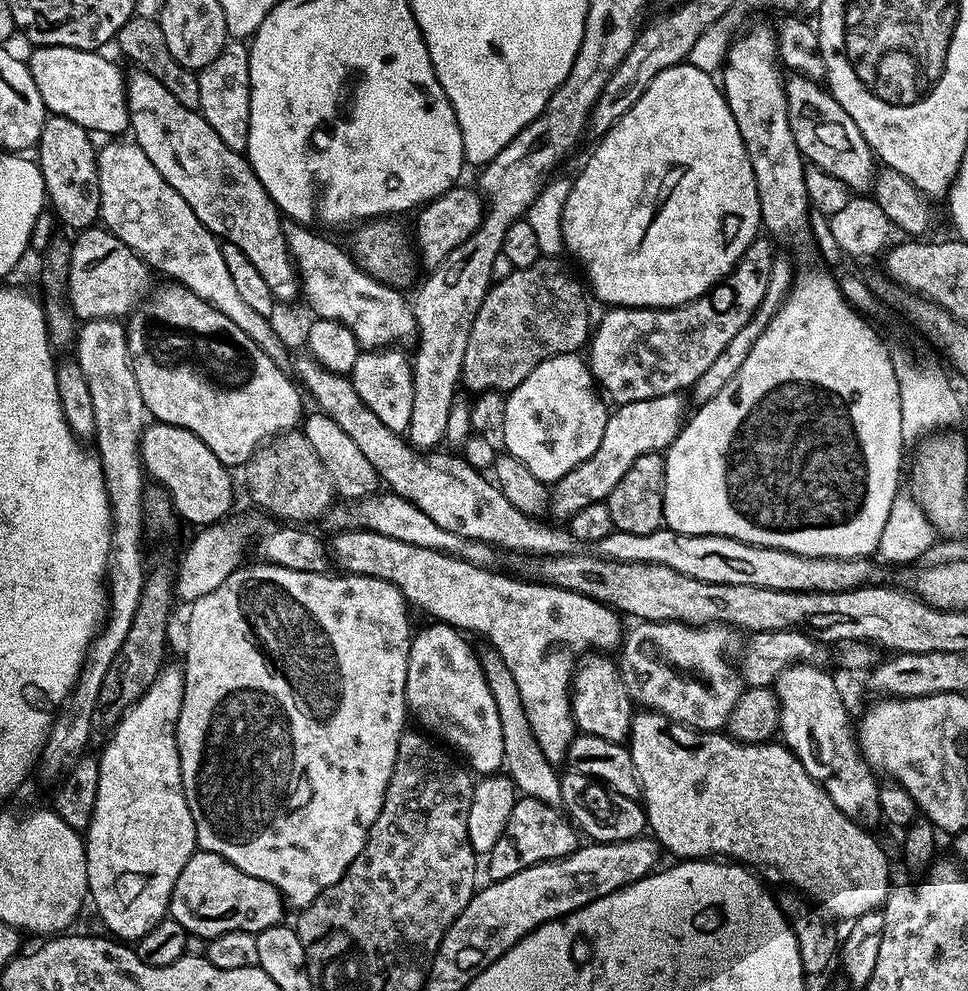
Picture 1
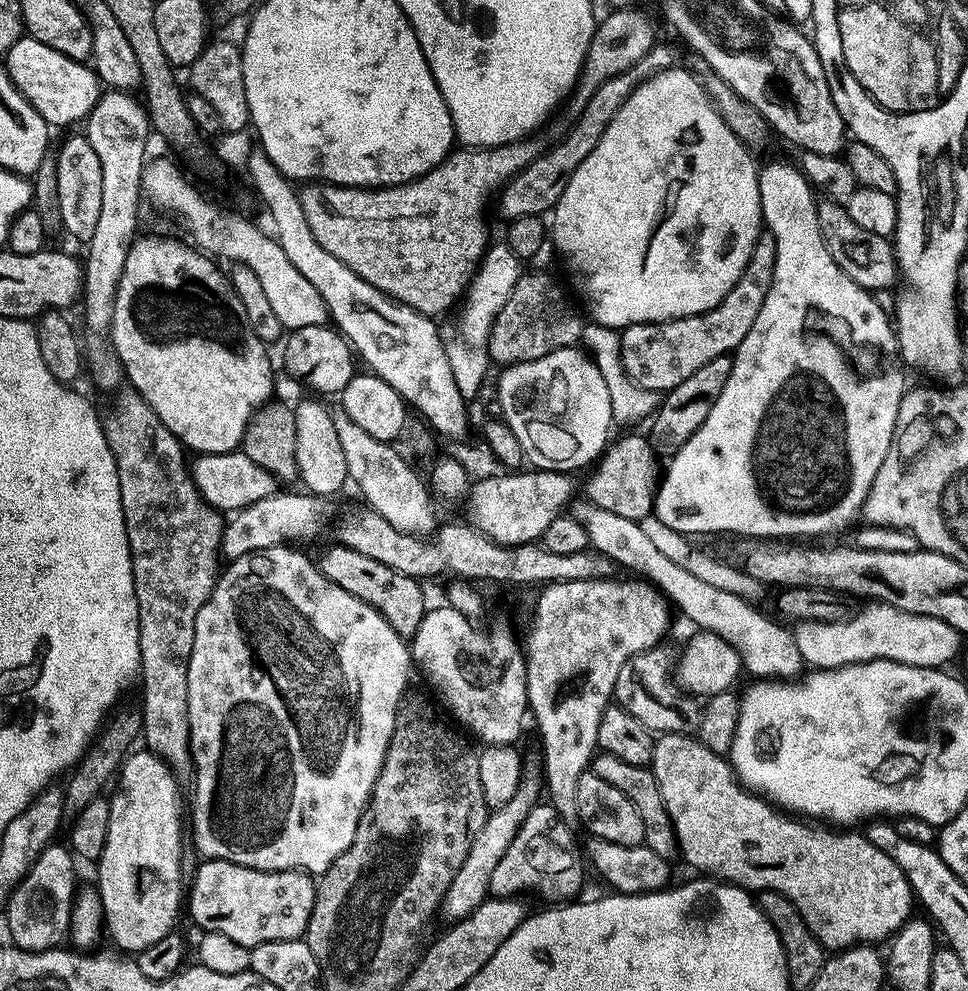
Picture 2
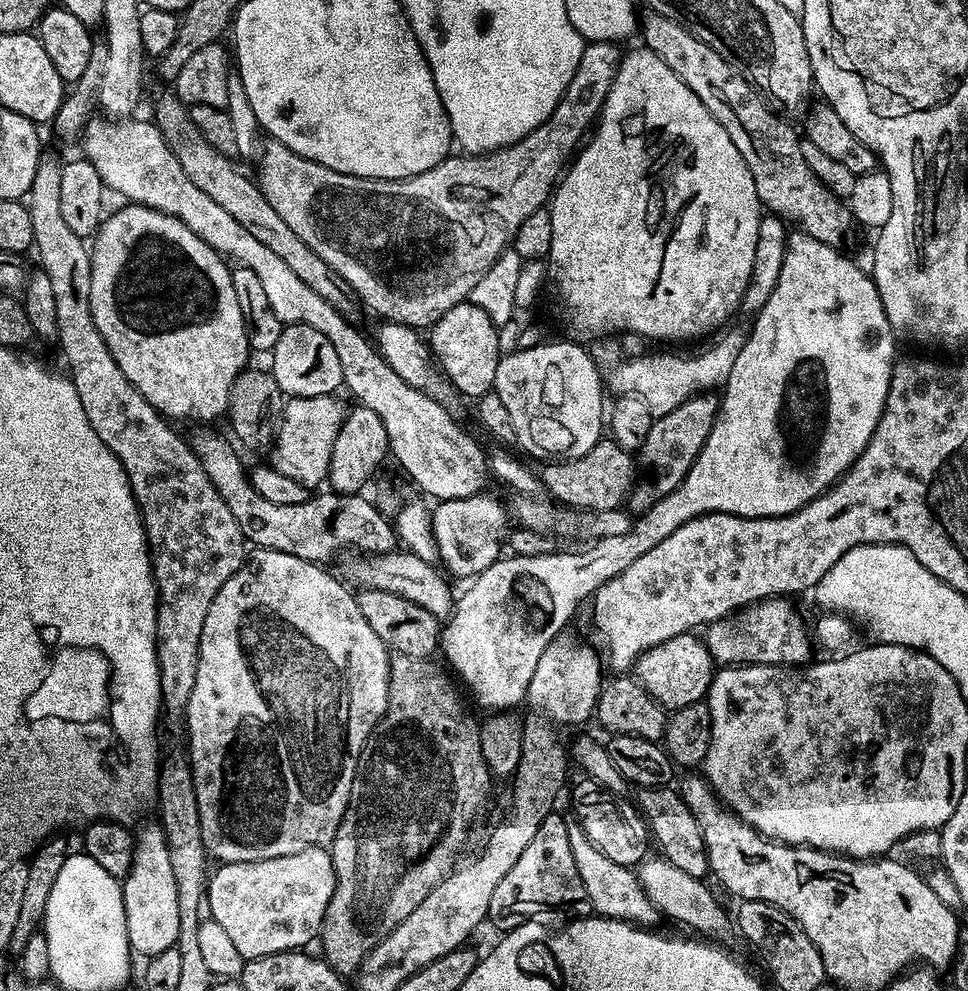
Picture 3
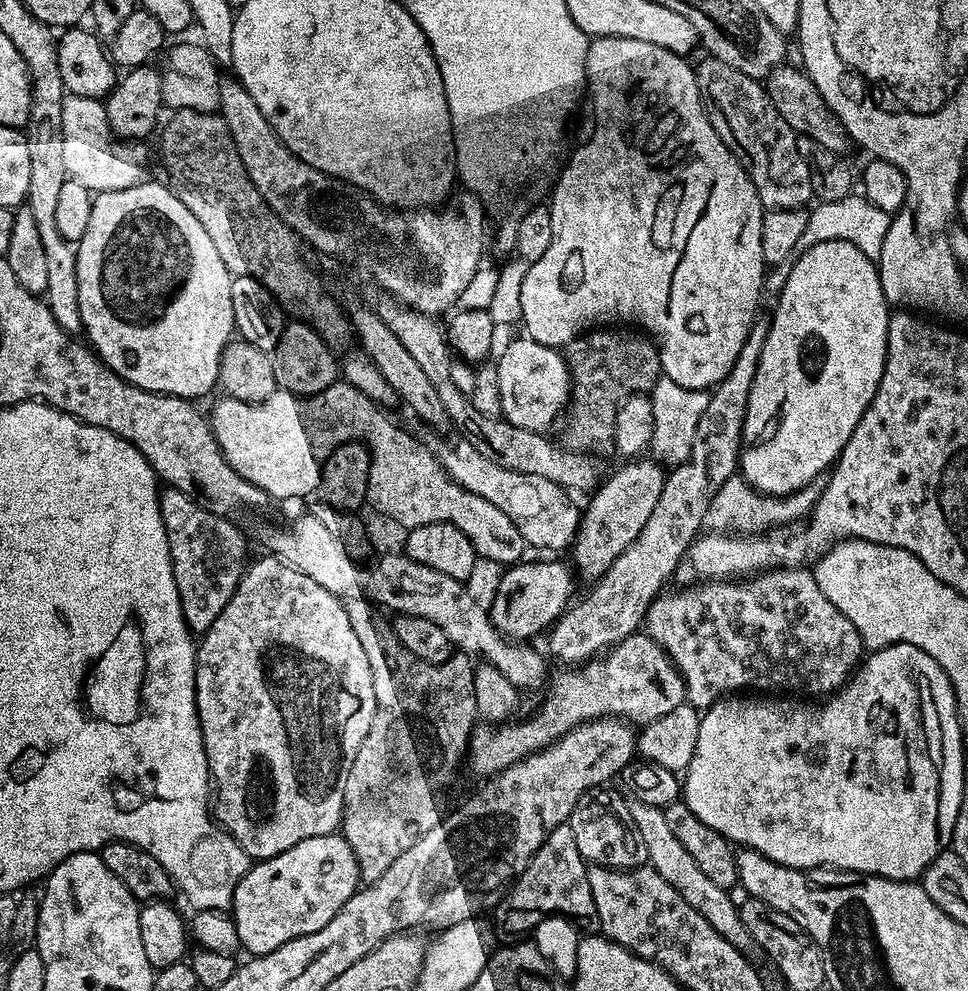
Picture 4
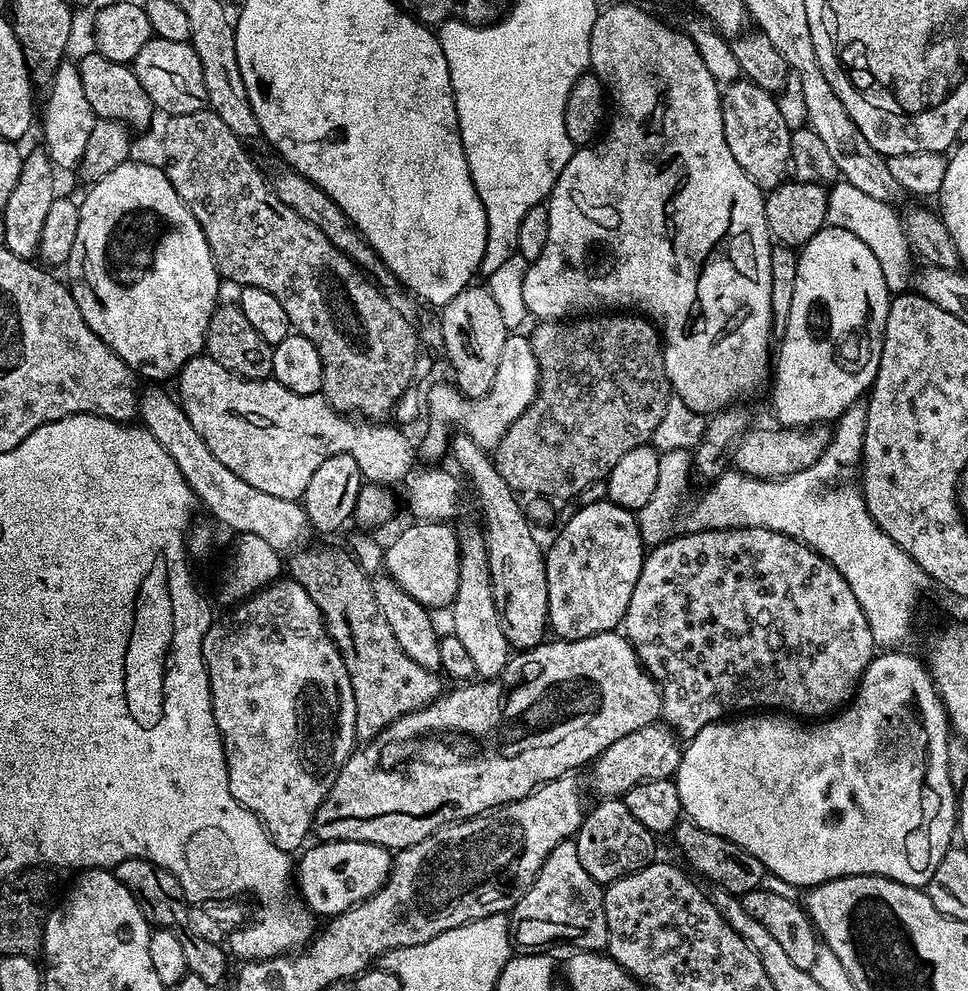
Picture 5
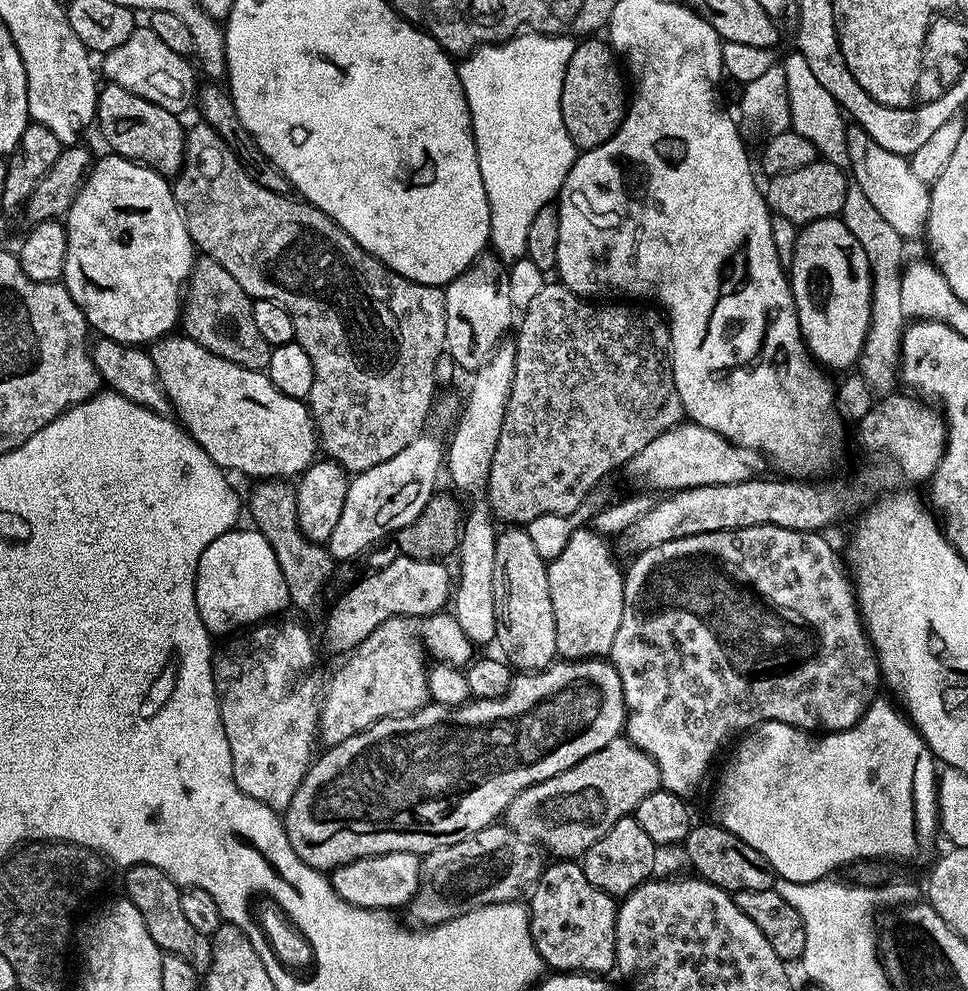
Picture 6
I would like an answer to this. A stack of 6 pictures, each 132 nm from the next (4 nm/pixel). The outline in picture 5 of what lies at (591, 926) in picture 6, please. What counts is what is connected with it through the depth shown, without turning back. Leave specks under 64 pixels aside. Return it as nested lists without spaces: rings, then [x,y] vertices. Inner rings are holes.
[[[575,839],[558,842],[542,862],[542,870],[522,894],[510,913],[512,943],[520,950],[540,950],[543,944],[565,940],[573,949],[582,952],[600,952],[608,946],[608,927],[604,909],[604,888],[578,862]]]

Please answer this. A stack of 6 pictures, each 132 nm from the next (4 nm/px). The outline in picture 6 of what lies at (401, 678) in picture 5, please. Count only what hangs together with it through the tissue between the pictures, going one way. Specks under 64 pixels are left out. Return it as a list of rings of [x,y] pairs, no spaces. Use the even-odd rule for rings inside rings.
[[[287,479],[261,480],[253,483],[252,493],[246,496],[246,512],[252,515],[251,523],[256,531],[270,542],[270,550],[274,550],[274,558],[278,558],[278,566],[282,570],[282,578],[286,578],[286,590],[291,607],[312,608],[320,600],[328,579],[332,576],[334,561],[327,547],[307,540],[298,526],[298,510],[296,509],[296,490]]]

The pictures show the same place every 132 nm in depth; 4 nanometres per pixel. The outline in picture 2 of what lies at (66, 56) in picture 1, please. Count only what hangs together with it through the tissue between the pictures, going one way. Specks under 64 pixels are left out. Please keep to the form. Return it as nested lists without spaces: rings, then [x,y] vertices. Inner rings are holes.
[[[27,34],[10,46],[6,53],[6,67],[14,86],[42,114],[49,126],[56,124],[76,124],[87,121],[88,115],[102,95],[102,82],[87,63],[66,58],[58,50],[50,50],[46,42],[38,42]]]

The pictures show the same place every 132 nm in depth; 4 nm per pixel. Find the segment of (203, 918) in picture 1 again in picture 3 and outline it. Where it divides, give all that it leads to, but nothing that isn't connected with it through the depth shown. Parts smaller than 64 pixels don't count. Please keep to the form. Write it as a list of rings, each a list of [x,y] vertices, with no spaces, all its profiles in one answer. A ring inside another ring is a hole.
[[[327,847],[307,848],[306,850],[298,850],[298,854],[286,854],[282,858],[266,858],[258,862],[234,862],[233,864],[221,863],[220,868],[211,873],[206,883],[206,912],[214,922],[218,922],[218,926],[222,926],[222,930],[226,930],[226,935],[234,942],[238,954],[242,954],[245,960],[253,960],[254,958],[262,958],[270,954],[278,954],[279,952],[294,952],[297,950],[307,949],[308,943],[315,941],[320,935],[320,927],[324,921],[326,906],[330,904],[330,898],[334,894],[334,886],[336,885],[336,875],[334,874],[334,866],[332,865],[332,854]]]

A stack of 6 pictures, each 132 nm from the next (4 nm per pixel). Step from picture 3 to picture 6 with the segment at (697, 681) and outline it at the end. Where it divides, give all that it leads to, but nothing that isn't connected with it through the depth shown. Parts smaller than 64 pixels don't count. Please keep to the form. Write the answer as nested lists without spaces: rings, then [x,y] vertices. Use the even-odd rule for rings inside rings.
[[[607,659],[595,660],[560,660],[553,662],[541,672],[520,672],[513,675],[503,696],[490,698],[489,700],[469,699],[467,704],[437,704],[429,702],[417,712],[406,712],[399,716],[387,716],[371,724],[366,730],[346,738],[342,742],[325,747],[313,759],[308,772],[302,778],[294,798],[288,808],[283,809],[282,819],[284,829],[288,835],[290,846],[302,862],[309,864],[311,868],[331,870],[341,868],[343,864],[349,864],[355,860],[361,860],[367,856],[378,854],[390,854],[391,852],[414,852],[427,854],[438,850],[442,846],[454,846],[454,842],[462,842],[478,830],[488,828],[497,823],[503,817],[504,811],[514,802],[522,790],[534,786],[538,782],[546,782],[546,778],[554,778],[562,770],[570,770],[582,758],[594,754],[594,750],[602,750],[606,742],[614,742],[624,732],[626,709],[624,695],[622,694],[622,678],[618,678],[618,670]]]

